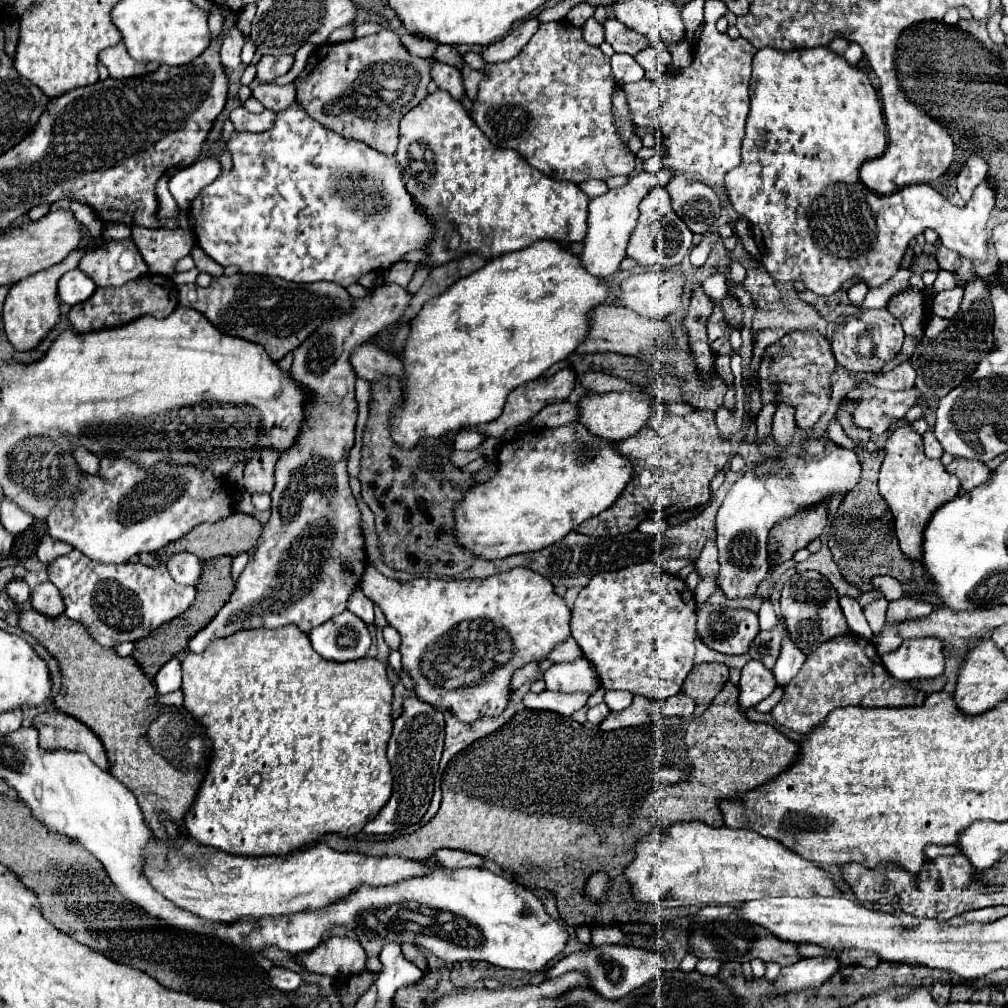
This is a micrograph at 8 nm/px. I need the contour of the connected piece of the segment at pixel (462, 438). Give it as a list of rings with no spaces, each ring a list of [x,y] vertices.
[[[461,430],[459,436],[455,438],[455,448],[457,450],[477,450],[481,444],[483,444],[483,436],[477,434],[477,432],[471,432],[471,430]]]

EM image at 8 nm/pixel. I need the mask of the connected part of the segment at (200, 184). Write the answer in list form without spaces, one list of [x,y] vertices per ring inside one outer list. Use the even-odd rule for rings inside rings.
[[[203,156],[189,168],[177,170],[175,176],[169,180],[169,190],[177,202],[179,208],[189,208],[195,200],[195,194],[199,194],[205,186],[215,182],[215,178],[221,174],[221,164],[217,158]]]

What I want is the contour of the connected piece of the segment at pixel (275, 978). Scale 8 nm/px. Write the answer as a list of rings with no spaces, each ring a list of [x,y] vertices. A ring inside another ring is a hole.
[[[273,966],[267,974],[269,974],[271,986],[275,986],[277,990],[291,992],[291,990],[297,990],[301,986],[301,976],[283,968],[283,966]]]

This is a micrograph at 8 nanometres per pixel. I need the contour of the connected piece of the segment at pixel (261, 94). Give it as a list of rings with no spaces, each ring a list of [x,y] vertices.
[[[259,84],[257,88],[253,88],[253,96],[271,112],[279,114],[283,110],[287,110],[287,106],[291,106],[291,102],[295,102],[295,86],[287,84],[287,86],[277,86],[277,84]]]

